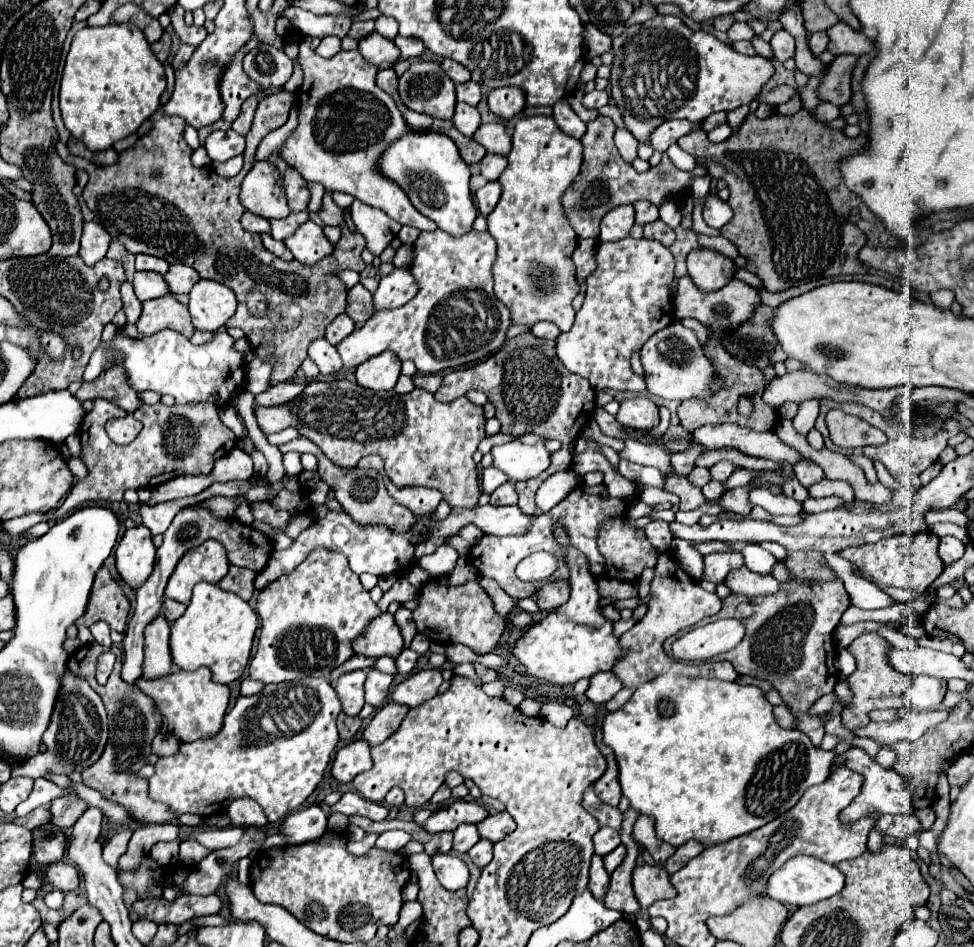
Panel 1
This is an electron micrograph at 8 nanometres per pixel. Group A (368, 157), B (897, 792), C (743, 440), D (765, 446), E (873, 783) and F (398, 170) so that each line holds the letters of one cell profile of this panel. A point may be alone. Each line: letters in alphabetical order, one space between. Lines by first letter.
A
B E
C D
F

